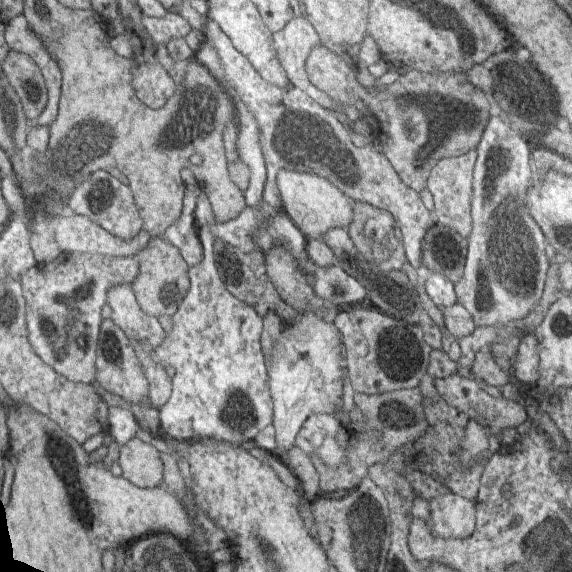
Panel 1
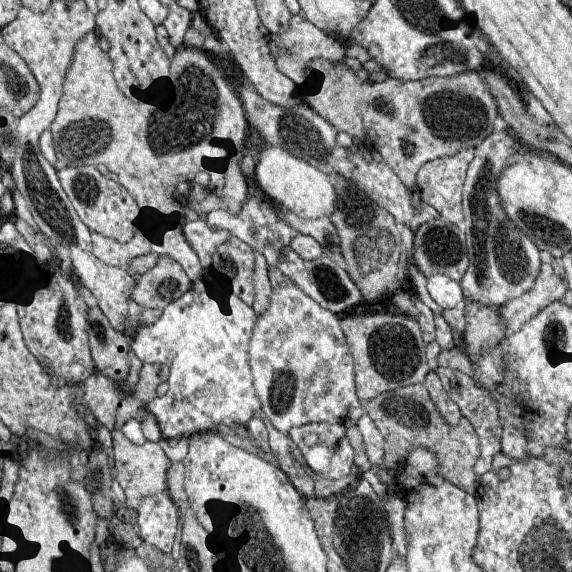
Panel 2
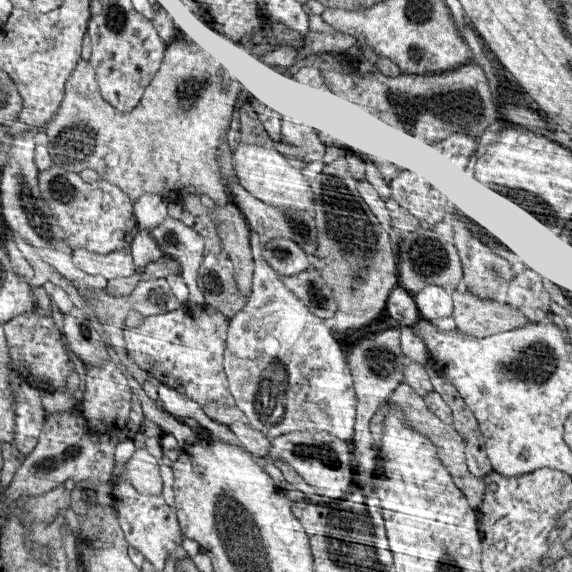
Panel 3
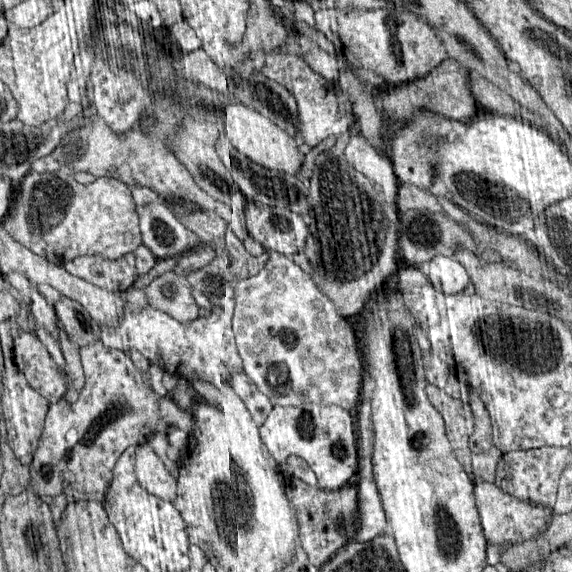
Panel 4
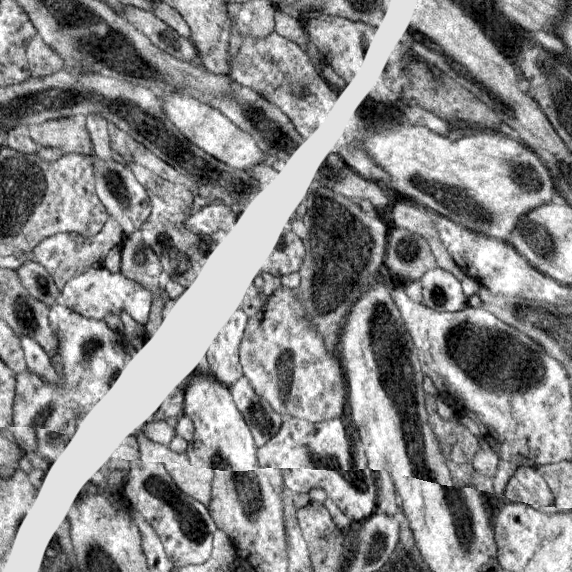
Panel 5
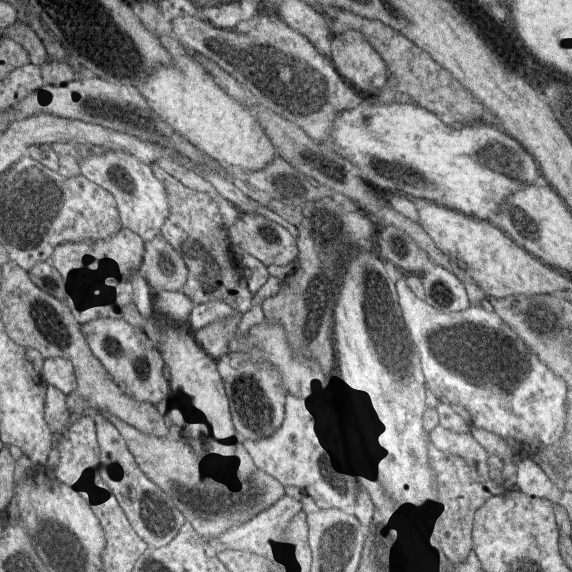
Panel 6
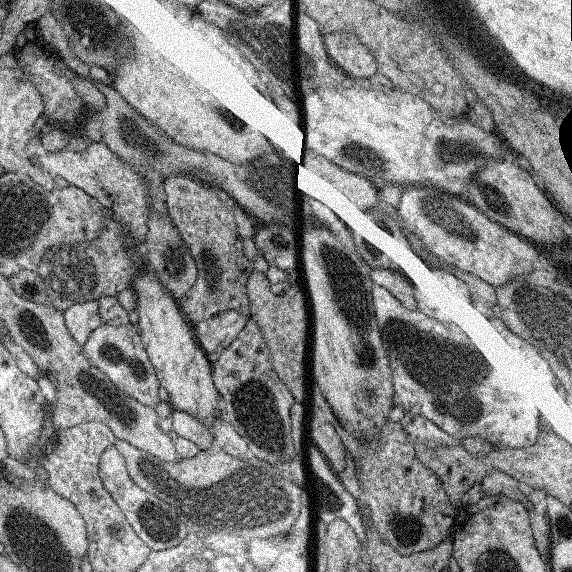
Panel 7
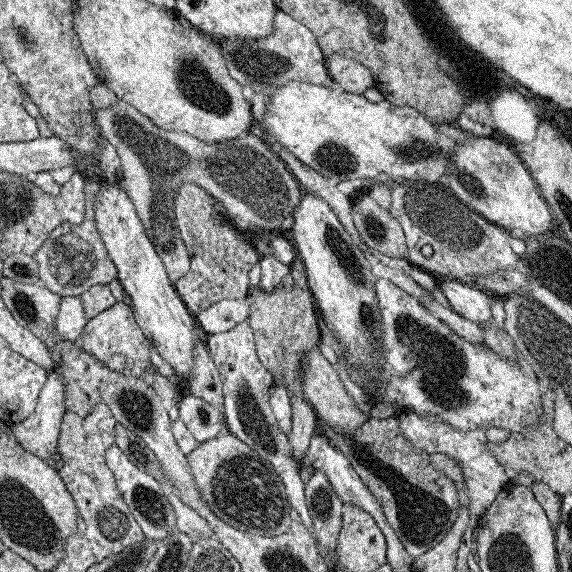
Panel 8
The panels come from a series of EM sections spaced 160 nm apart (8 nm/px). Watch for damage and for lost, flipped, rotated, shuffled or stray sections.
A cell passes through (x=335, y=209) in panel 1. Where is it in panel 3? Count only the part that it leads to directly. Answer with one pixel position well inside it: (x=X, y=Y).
(x=261, y=169)

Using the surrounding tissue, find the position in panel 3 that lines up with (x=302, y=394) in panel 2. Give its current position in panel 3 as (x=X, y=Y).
(x=293, y=406)

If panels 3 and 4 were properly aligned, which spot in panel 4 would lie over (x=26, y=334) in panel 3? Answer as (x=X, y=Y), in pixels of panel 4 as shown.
(x=32, y=338)

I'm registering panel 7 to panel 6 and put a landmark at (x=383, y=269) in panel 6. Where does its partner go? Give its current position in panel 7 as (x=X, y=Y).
(x=368, y=274)

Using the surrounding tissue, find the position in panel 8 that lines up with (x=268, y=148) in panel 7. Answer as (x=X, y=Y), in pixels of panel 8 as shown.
(x=258, y=140)

